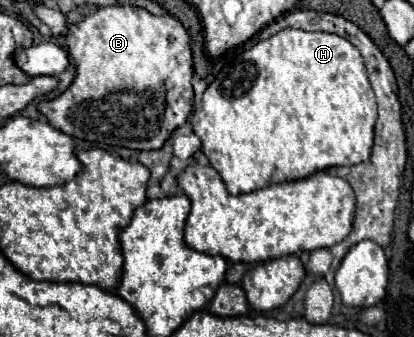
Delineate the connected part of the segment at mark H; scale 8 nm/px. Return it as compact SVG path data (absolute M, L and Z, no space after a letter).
M284 28L278 34L260 40L256 46L246 50L236 64L224 68L220 74L216 74L214 82L208 86L202 98L202 110L193 113L189 117L189 122L193 127L196 136L202 140L202 152L210 160L212 168L222 176L226 188L230 194L244 194L244 192L254 192L260 188L266 188L270 184L282 184L282 182L294 182L302 180L306 176L312 176L314 172L332 168L332 166L354 166L370 158L372 146L374 146L374 124L376 124L376 100L374 92L370 88L366 68L362 62L362 56L354 44L350 44L346 38L336 36L336 34L326 34L326 32L306 32L306 30L296 30L296 28Z

